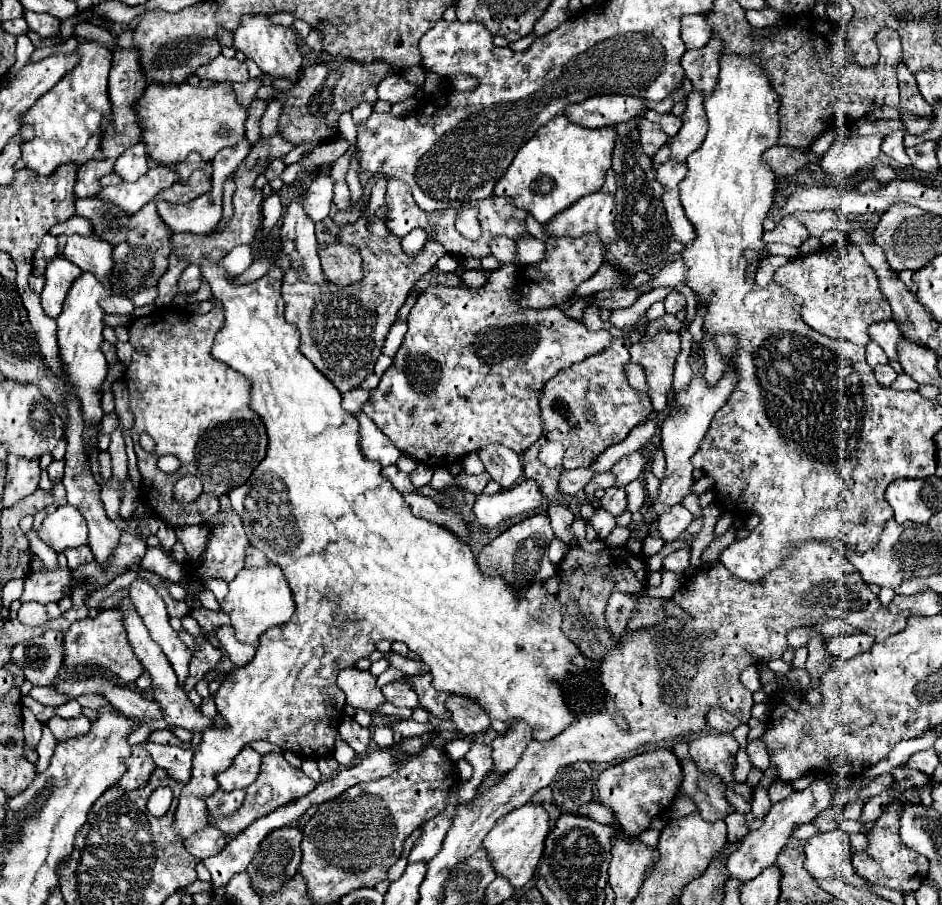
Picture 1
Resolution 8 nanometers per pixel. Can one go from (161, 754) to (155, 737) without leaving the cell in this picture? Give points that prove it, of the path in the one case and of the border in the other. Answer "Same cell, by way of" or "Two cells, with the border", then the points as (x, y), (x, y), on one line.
Two cells, with the border (146, 741), (151, 741), (152, 743), (160, 743), (160, 745), (176, 745), (176, 747), (192, 749)

